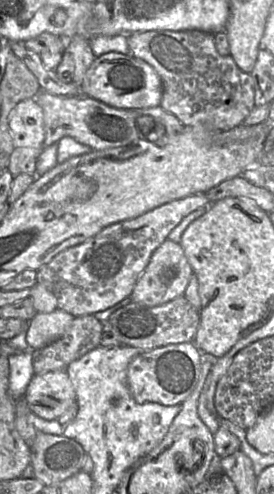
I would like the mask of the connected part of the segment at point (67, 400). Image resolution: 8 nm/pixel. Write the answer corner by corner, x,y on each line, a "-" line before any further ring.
65,370
51,371
32,377
23,400
30,412
51,421
76,403
76,392

